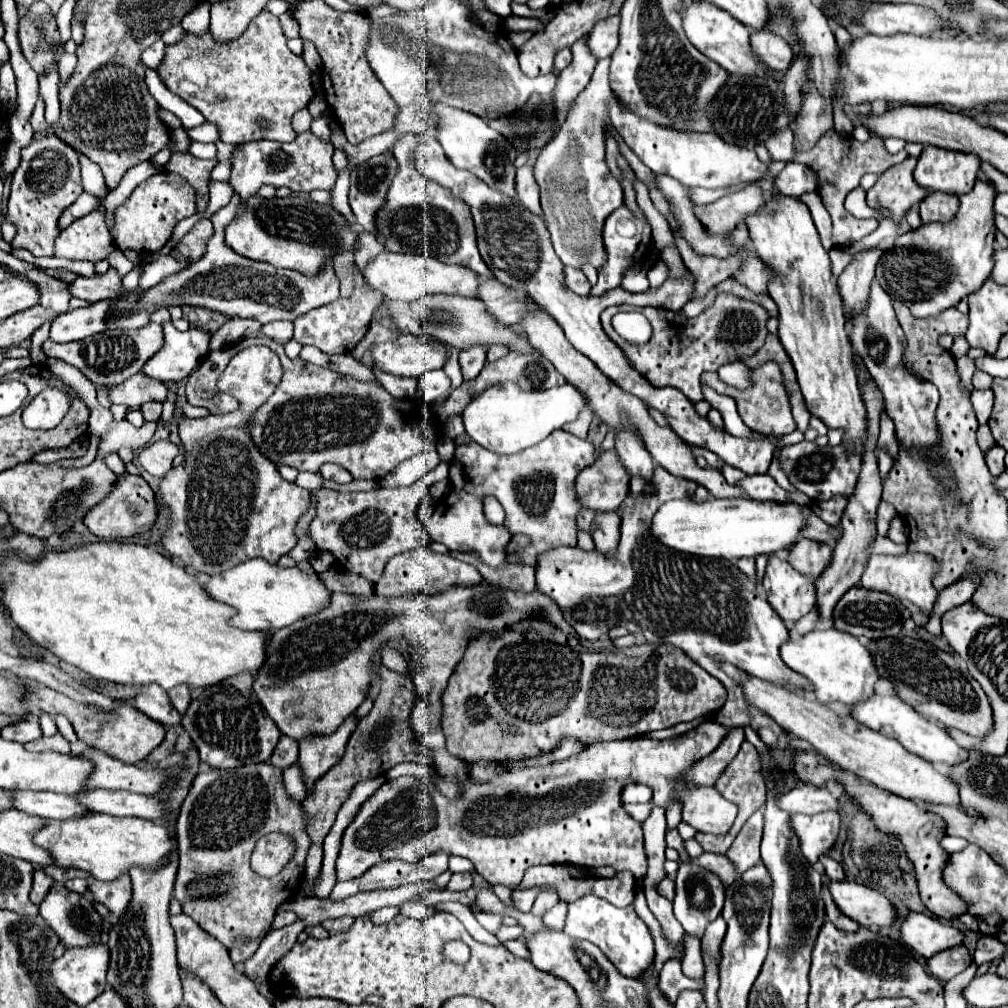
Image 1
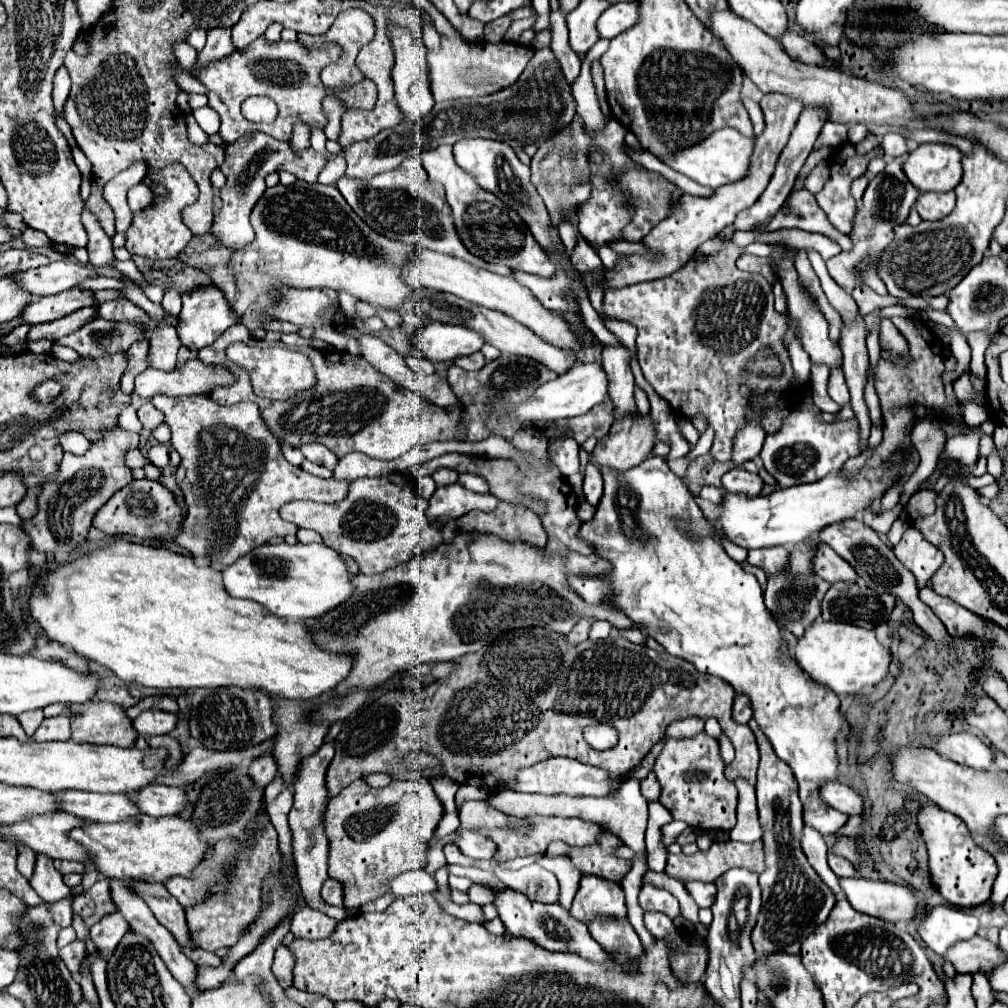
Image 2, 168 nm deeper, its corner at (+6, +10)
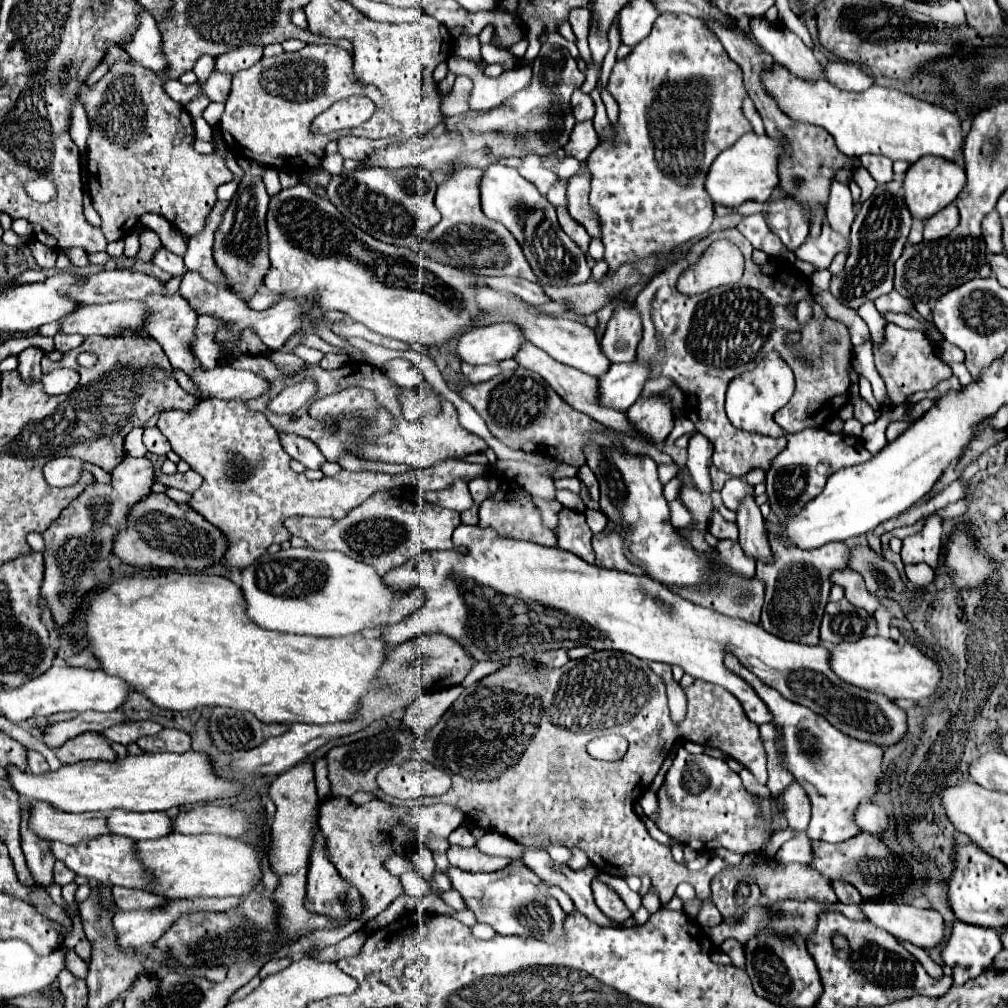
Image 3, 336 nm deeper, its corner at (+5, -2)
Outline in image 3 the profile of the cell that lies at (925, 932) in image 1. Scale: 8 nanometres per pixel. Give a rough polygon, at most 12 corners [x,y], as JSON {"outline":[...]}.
{"outline":[[954,919],[940,957],[956,987],[986,971],[1002,949],[994,929]]}

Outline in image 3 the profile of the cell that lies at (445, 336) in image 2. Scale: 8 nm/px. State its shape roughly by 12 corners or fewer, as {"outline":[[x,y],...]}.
{"outline":[[512,323],[470,329],[452,353],[470,365],[516,355],[524,335]]}

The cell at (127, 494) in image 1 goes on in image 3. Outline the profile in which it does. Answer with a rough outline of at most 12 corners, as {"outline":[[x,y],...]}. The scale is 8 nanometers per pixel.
{"outline":[[150,493],[112,553],[146,569],[204,571],[222,533],[186,503]]}

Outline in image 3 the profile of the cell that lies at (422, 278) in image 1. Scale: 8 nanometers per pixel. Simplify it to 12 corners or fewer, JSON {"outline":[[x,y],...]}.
{"outline":[[476,287],[482,313],[588,375],[610,367],[594,331],[518,295]]}

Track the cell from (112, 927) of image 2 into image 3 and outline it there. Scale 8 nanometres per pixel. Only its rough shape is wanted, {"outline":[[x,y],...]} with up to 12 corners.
{"outline":[[240,897],[174,899],[152,911],[116,911],[120,947],[158,941],[182,913],[228,911]]}

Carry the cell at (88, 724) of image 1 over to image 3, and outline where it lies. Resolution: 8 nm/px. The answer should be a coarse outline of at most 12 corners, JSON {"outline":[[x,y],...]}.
{"outline":[[102,733],[68,739],[56,755],[62,763],[114,761]]}

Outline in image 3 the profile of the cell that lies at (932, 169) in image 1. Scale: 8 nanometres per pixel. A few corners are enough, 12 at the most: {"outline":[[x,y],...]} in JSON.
{"outline":[[942,157],[906,171],[904,201],[928,219],[950,205],[966,173]]}

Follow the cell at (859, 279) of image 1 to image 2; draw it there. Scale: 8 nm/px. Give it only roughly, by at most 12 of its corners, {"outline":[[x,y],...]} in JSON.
{"outline":[[861,315],[843,325],[843,373],[865,449],[871,419],[863,399],[869,355]]}

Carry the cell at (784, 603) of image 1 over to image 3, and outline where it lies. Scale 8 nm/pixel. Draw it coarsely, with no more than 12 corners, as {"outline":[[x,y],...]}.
{"outline":[[754,497],[736,513],[740,547],[754,561],[772,563],[766,521]]}

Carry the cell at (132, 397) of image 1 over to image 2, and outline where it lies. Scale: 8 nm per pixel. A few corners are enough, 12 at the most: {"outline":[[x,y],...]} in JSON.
{"outline":[[187,359],[173,371],[147,369],[135,393],[195,395],[233,385],[219,365]]}

